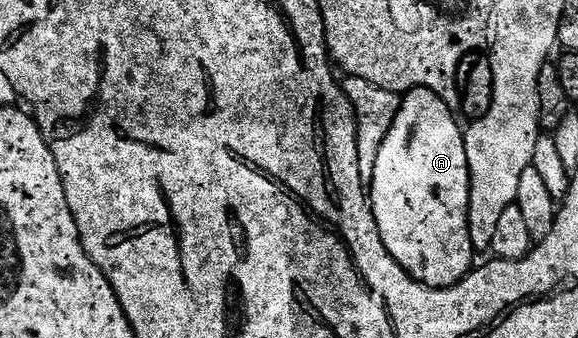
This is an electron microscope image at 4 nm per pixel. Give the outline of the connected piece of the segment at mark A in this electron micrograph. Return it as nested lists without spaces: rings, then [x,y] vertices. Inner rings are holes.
[[[420,87],[404,92],[401,100],[401,108],[391,125],[391,133],[387,133],[387,141],[383,141],[383,149],[379,149],[379,161],[375,161],[375,173],[368,188],[367,198],[373,208],[373,216],[377,222],[377,228],[381,234],[381,245],[399,261],[401,270],[409,275],[416,283],[422,283],[428,287],[455,287],[457,283],[466,278],[474,270],[475,252],[469,236],[469,166],[467,165],[467,149],[465,148],[465,131],[457,124],[458,116],[454,108],[448,107],[439,96],[431,93],[431,89]]]

